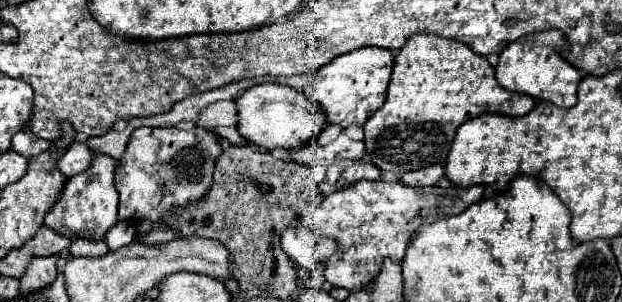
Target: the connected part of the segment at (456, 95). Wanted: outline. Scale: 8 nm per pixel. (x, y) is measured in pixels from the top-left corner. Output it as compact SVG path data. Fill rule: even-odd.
M413 35L395 57L393 75L387 87L387 99L383 107L375 111L363 125L367 155L371 157L371 163L375 167L393 173L415 171L433 163L445 163L451 141L459 125L463 125L467 119L479 117L483 113L521 117L529 113L533 107L535 107L533 97L523 93L509 93L507 89L501 89L501 85L497 85L495 79L495 69L489 65L487 57L475 53L469 45L441 39L435 35Z

